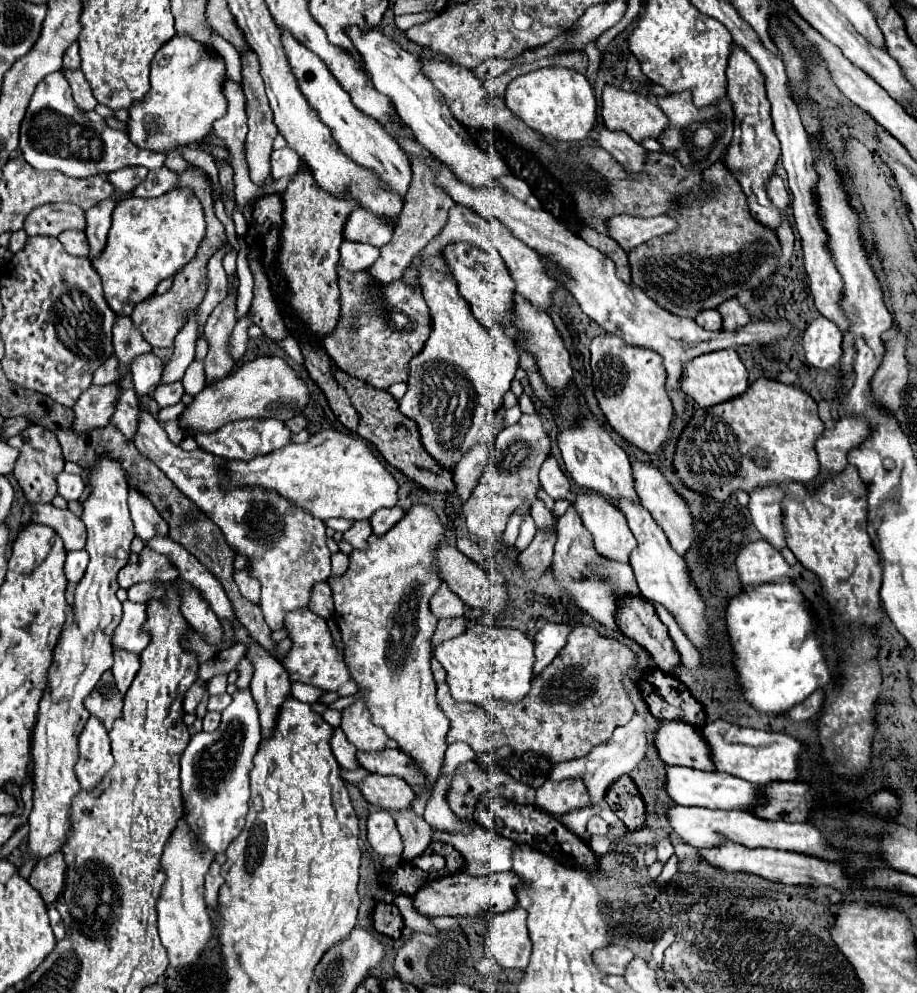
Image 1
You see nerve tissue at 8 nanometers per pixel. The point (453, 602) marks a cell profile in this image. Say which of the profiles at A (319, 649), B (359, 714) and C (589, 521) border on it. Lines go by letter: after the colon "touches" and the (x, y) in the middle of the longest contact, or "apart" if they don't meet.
A: apart
B: apart
C: apart

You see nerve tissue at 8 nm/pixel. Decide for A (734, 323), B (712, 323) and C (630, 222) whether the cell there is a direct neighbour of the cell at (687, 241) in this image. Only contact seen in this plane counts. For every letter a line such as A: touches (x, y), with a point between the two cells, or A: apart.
A: touches (723, 302)
B: touches (703, 311)
C: touches (661, 234)

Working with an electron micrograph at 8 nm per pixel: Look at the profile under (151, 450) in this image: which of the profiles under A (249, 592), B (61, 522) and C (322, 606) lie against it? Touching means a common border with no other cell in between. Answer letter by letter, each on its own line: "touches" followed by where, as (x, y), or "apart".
A: touches (256, 580)
B: apart
C: touches (312, 591)

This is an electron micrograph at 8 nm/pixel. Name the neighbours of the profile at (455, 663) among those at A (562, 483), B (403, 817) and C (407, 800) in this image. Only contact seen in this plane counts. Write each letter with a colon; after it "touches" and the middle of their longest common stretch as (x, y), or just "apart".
A: apart
B: apart
C: apart

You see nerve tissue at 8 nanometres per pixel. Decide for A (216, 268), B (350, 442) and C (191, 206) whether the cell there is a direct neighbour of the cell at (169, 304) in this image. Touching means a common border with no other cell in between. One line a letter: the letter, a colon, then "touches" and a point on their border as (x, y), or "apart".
A: touches (205, 274)
B: apart
C: touches (205, 221)

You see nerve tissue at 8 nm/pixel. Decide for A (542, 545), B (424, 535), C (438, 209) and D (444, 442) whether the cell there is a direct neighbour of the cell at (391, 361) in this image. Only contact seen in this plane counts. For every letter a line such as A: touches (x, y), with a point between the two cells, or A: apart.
A: apart
B: apart
C: touches (392, 281)
D: touches (429, 330)

